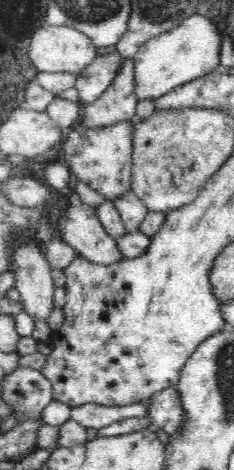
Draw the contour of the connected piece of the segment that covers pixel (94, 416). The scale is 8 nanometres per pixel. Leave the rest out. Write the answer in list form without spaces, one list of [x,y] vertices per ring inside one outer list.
[[[149,399],[121,407],[85,403],[85,405],[71,409],[71,420],[83,425],[83,427],[99,430],[123,419],[146,417],[149,404]]]

